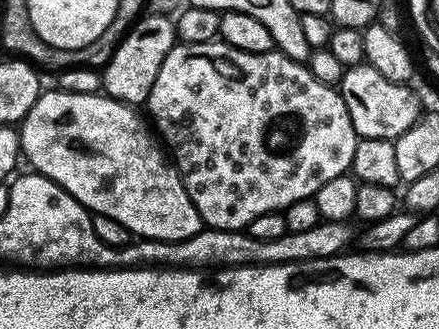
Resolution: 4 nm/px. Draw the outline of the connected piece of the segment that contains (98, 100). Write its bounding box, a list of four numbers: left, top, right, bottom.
[17,87,205,241]

